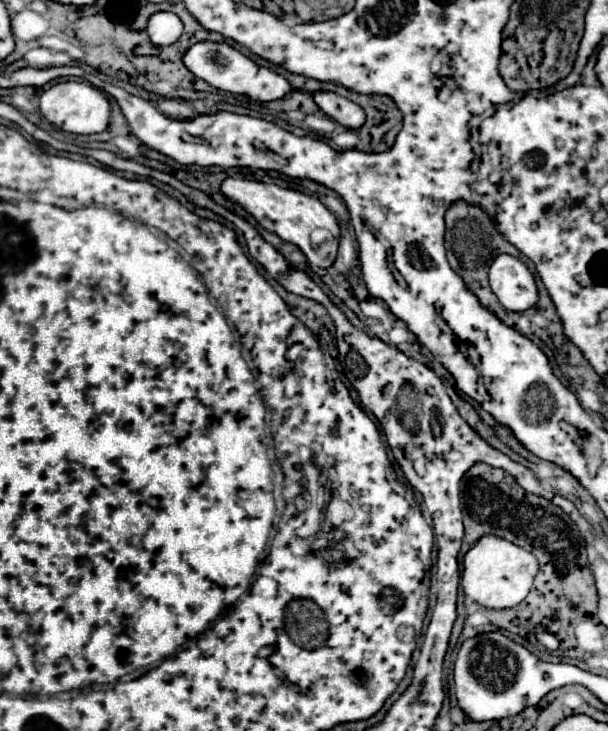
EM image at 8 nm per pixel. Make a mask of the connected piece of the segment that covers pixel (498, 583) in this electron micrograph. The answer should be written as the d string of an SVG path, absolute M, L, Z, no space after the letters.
M486 535L464 557L462 587L470 601L486 609L510 609L524 601L524 593L530 591L530 583L536 573L538 573L538 561L532 553L500 537Z

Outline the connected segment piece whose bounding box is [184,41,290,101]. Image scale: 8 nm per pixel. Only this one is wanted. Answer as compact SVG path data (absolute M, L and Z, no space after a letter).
M210 41L196 43L184 55L184 65L196 77L208 81L212 87L230 91L230 93L238 93L238 95L246 95L252 101L274 101L274 99L280 99L286 93L290 93L290 83L282 75L256 65L252 59L248 59L246 55L242 55L240 51L236 51L234 47L230 47L226 43L210 43Z

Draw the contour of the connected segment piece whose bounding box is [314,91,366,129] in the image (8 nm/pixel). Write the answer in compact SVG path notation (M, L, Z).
M316 93L314 95L316 105L328 115L332 117L336 123L340 123L342 127L348 129L360 129L366 123L366 113L360 105L352 103L346 97L340 97L336 93Z

